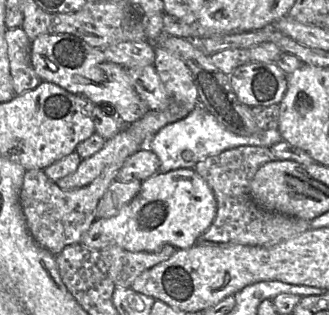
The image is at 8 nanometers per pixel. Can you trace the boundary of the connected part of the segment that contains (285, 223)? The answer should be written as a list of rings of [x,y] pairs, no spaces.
[[[239,146],[210,156],[195,166],[214,192],[217,213],[214,221],[197,239],[196,244],[204,246],[229,247],[250,245],[270,247],[294,238],[311,228],[310,221],[260,208],[250,192],[251,181],[257,170],[274,160],[270,147]]]

